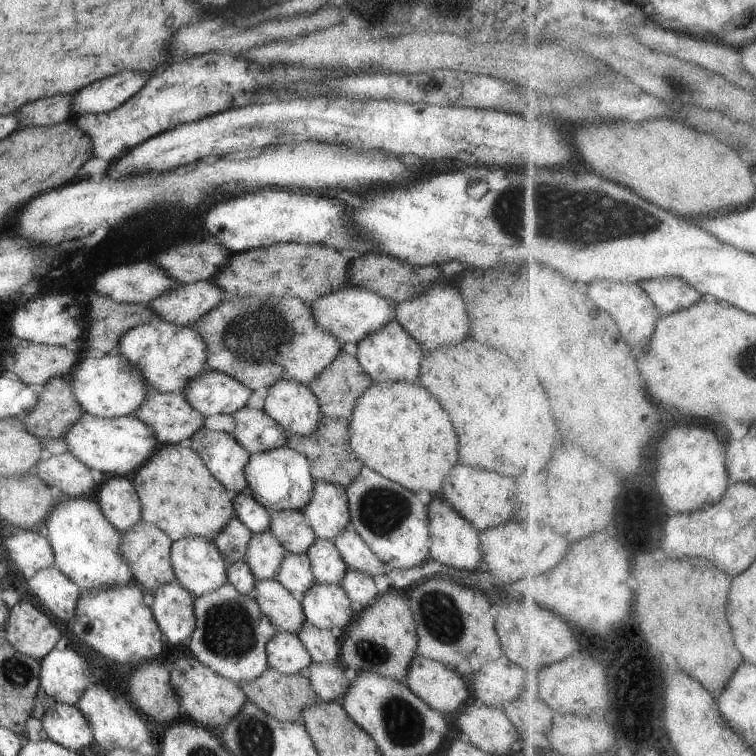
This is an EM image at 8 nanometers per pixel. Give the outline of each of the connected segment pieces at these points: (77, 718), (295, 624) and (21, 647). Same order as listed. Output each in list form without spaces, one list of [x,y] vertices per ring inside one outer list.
[[[55,702],[41,718],[48,739],[56,744],[77,752],[95,742],[86,717],[75,705]]]
[[[276,579],[258,580],[252,592],[254,602],[260,606],[277,632],[298,632],[306,622],[301,601],[297,600]]]
[[[20,601],[10,608],[4,638],[14,650],[40,661],[56,646],[62,632],[36,606]]]

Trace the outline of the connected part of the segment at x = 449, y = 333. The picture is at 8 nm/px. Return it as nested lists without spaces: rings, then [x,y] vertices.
[[[454,281],[445,283],[434,282],[430,288],[412,300],[396,302],[394,306],[395,319],[402,324],[404,330],[419,342],[427,351],[436,350],[438,346],[460,344],[470,336],[470,320],[464,308],[464,300],[460,298],[459,289]]]

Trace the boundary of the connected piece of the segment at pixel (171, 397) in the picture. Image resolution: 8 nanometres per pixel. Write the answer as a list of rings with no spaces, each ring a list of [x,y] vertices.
[[[150,392],[133,415],[152,428],[161,445],[183,444],[202,430],[207,418],[186,402],[183,392]]]

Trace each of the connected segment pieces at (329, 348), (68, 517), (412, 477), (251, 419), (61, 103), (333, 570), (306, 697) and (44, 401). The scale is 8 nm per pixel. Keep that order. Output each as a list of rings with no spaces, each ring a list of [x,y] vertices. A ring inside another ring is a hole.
[[[286,296],[226,298],[190,327],[204,339],[207,368],[232,375],[253,391],[274,386],[278,380],[286,378],[309,385],[312,378],[322,374],[322,370],[343,352],[342,342],[316,324],[308,304]]]
[[[94,498],[62,500],[50,512],[48,518],[41,525],[41,530],[54,551],[53,566],[82,590],[124,586],[124,584],[134,581],[132,570],[128,568],[123,554],[120,554],[123,533],[116,530],[106,520]]]
[[[372,382],[354,404],[352,416],[348,420],[348,434],[354,454],[368,468],[425,498],[440,494],[448,472],[458,462],[458,436],[452,428],[448,414],[422,386],[416,384]]]
[[[246,404],[246,408],[234,412],[232,417],[236,423],[233,437],[250,455],[287,445],[290,437],[288,432],[270,416],[266,416],[262,408],[250,408]]]
[[[72,95],[42,98],[22,106],[16,116],[20,120],[19,127],[52,126],[66,121],[70,117]]]
[[[316,538],[307,555],[318,584],[340,584],[346,570],[349,570],[333,541]]]
[[[268,668],[262,676],[258,676],[254,680],[242,680],[237,685],[246,694],[249,702],[252,702],[276,720],[280,720],[280,722],[301,721],[302,710],[308,708],[308,706],[316,706],[321,701],[321,698],[312,690],[308,678],[302,676],[302,674],[282,674],[274,668]]]
[[[54,376],[44,384],[44,390],[40,392],[37,406],[21,417],[28,432],[41,439],[61,438],[66,436],[68,428],[76,424],[83,414],[78,400],[74,400],[74,390],[70,386],[70,381],[65,377]]]

